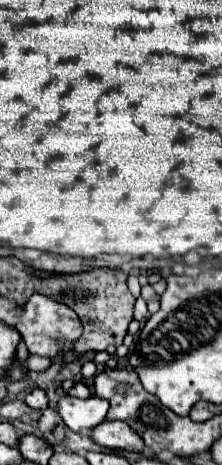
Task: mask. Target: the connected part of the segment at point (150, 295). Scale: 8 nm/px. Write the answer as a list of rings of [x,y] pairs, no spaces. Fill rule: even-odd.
[[[151,284],[143,286],[143,290],[141,290],[141,298],[147,302],[147,306],[149,306],[149,312],[151,312],[151,314],[159,310],[159,294],[153,290],[153,286],[151,286]]]

